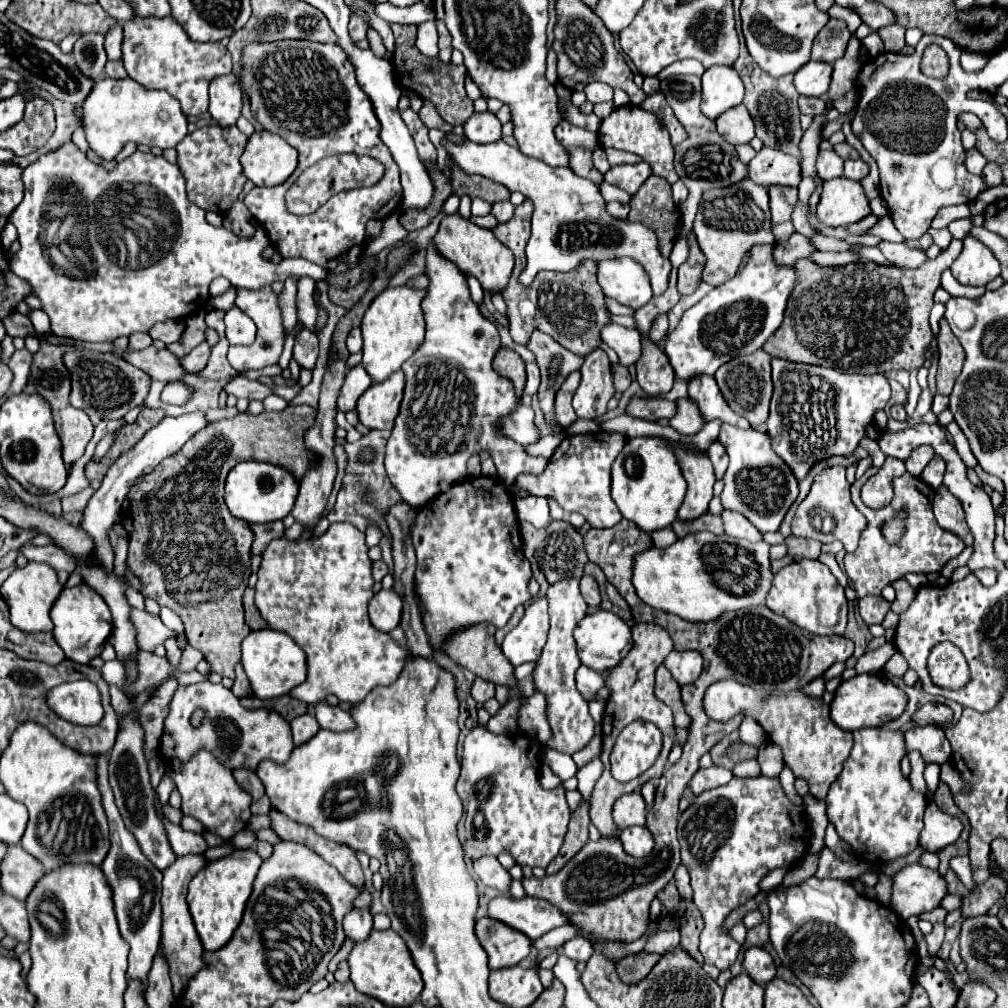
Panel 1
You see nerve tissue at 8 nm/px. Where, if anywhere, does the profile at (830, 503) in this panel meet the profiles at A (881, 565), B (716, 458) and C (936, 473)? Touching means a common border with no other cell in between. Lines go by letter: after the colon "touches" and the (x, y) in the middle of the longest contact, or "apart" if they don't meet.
A: touches (862, 515)
B: apart
C: apart

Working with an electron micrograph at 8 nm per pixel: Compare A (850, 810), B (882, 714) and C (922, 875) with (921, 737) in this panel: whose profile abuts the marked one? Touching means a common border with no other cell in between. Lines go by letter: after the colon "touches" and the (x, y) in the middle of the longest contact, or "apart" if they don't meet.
A: touches (904, 742)
B: apart
C: apart

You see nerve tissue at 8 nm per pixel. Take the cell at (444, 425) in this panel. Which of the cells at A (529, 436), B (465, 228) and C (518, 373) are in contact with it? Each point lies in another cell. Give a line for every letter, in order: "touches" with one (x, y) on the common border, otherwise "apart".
A: touches (504, 432)
B: touches (446, 258)
C: touches (503, 375)

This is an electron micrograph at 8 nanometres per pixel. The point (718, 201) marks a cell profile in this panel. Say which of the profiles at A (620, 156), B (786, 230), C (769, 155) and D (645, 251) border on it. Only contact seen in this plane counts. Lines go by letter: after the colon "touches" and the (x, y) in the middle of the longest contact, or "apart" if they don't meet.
A: apart
B: touches (772, 233)
C: touches (756, 182)
D: apart

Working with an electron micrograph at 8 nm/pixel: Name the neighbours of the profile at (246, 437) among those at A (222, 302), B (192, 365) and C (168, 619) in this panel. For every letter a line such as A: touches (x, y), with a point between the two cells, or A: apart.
A: apart
B: apart
C: touches (178, 617)

